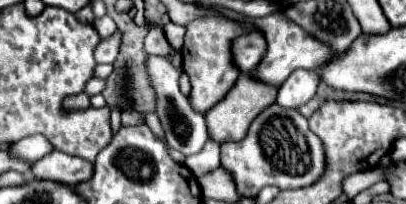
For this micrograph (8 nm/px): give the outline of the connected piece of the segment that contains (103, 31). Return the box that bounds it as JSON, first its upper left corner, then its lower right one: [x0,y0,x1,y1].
[93,16,115,38]

